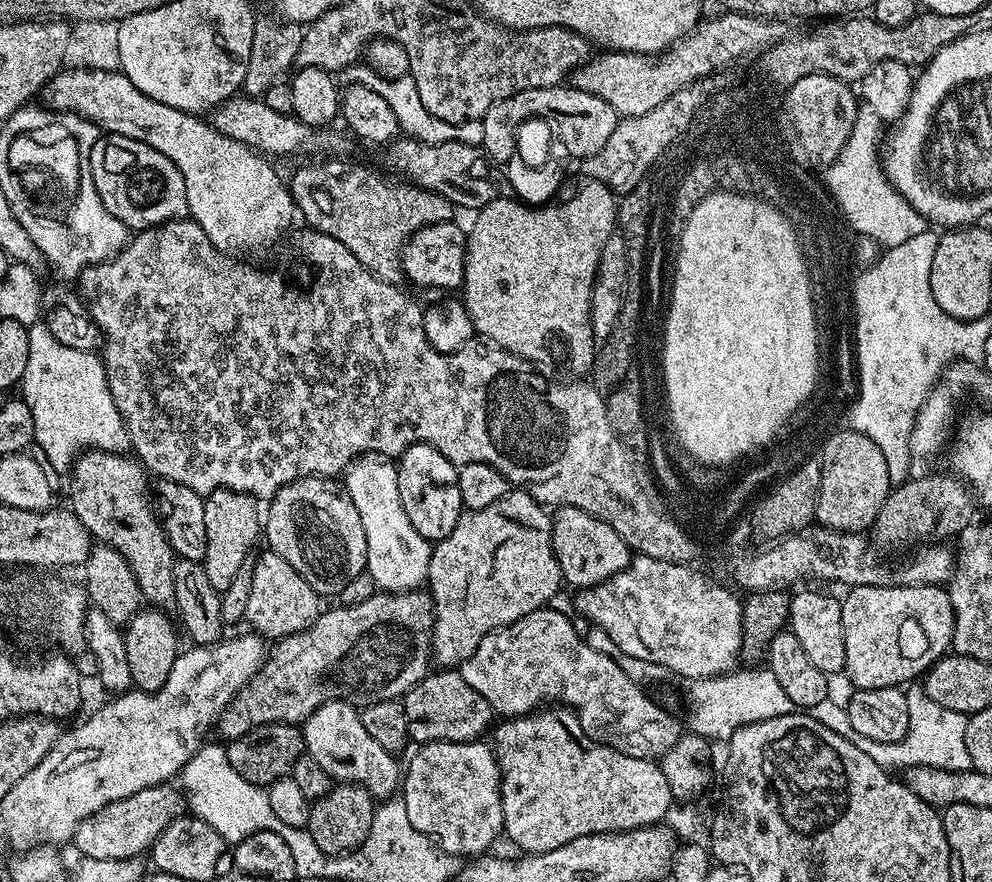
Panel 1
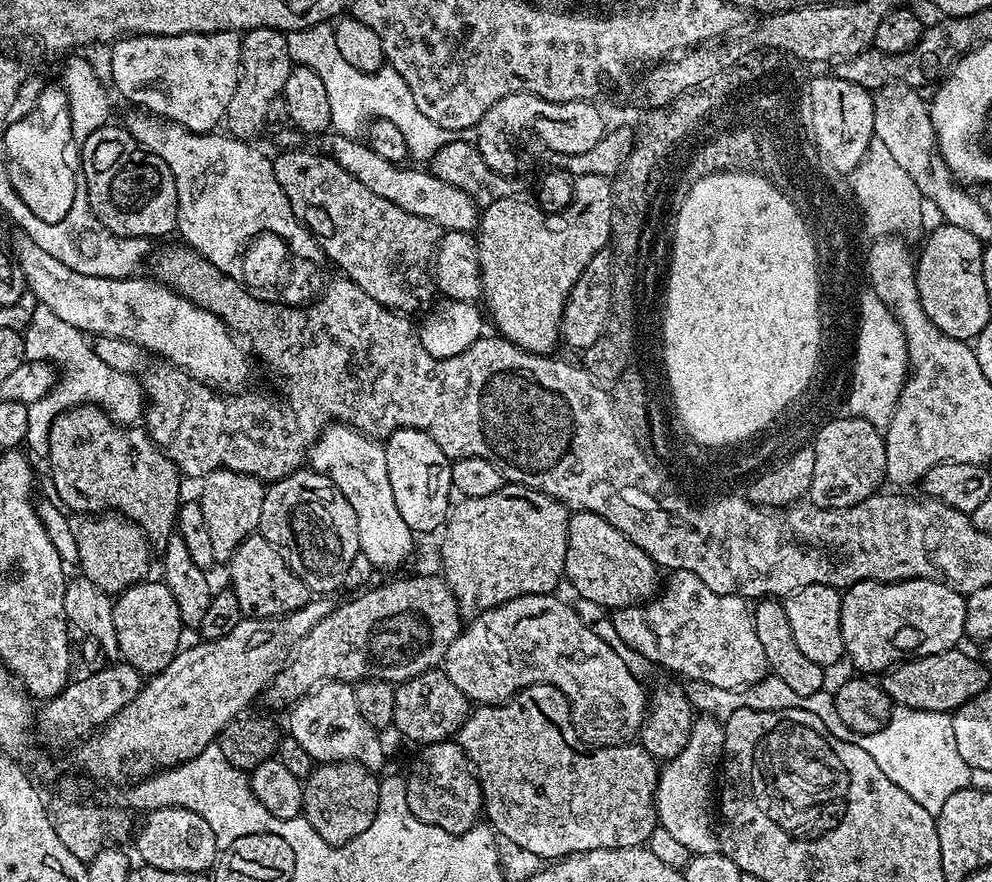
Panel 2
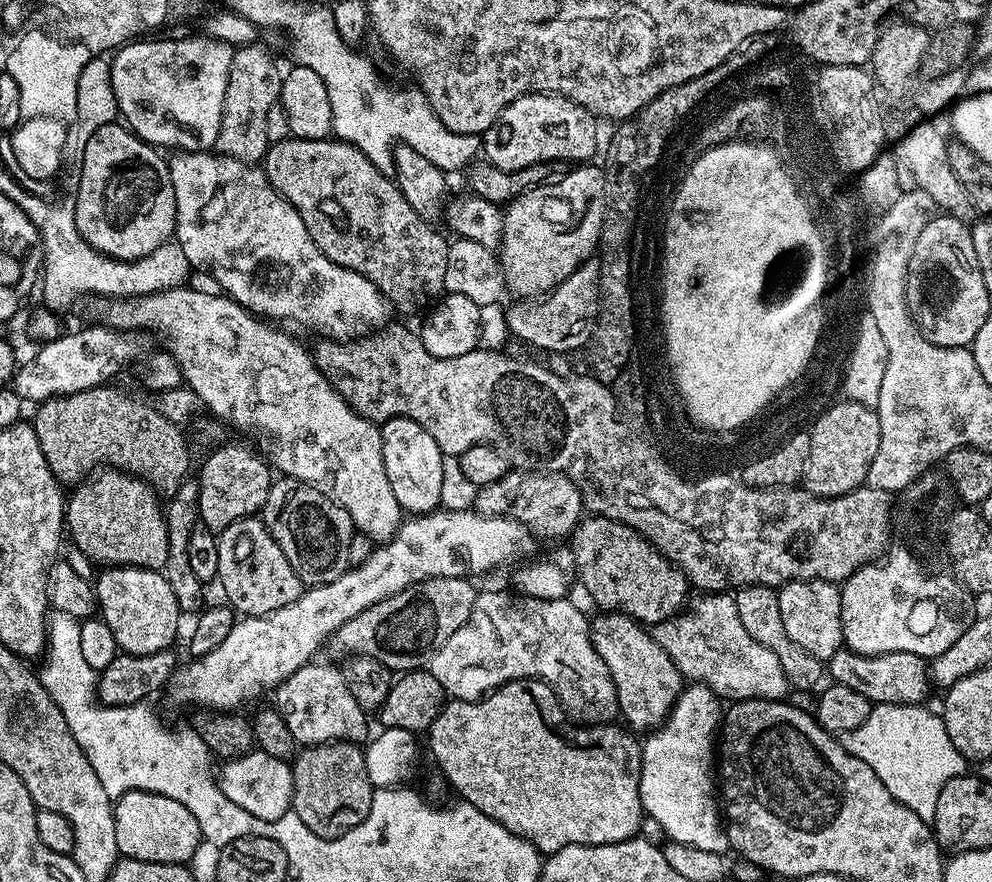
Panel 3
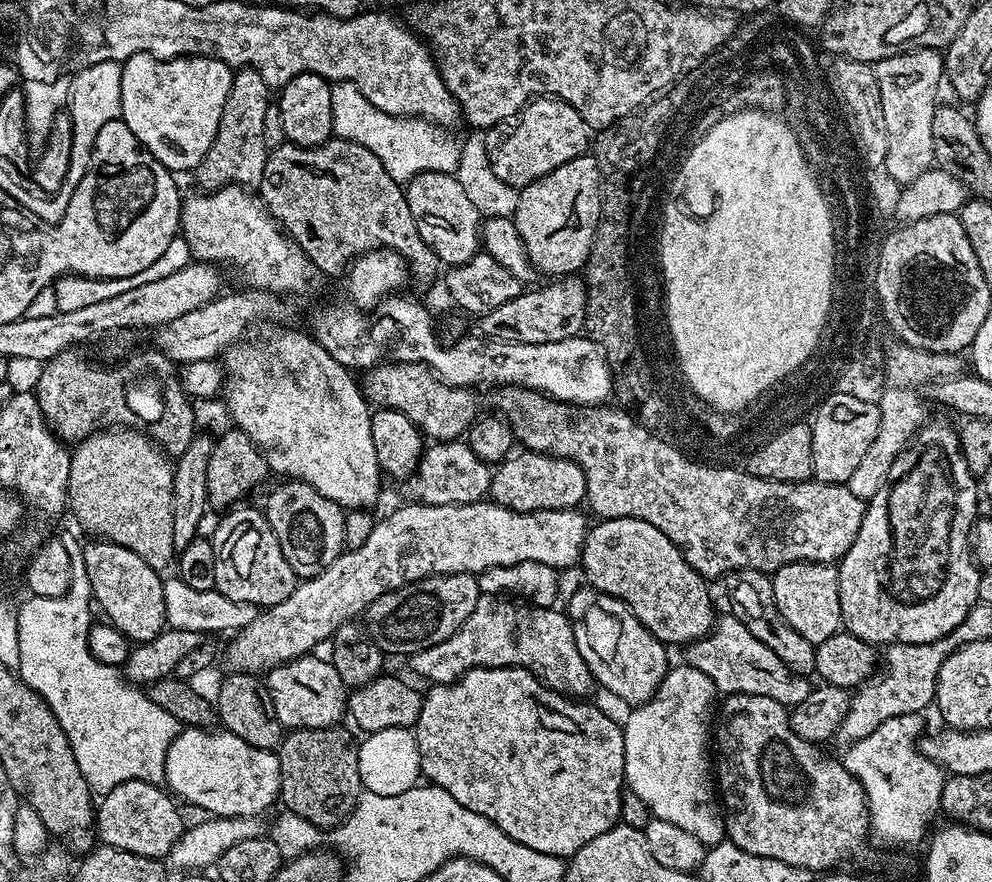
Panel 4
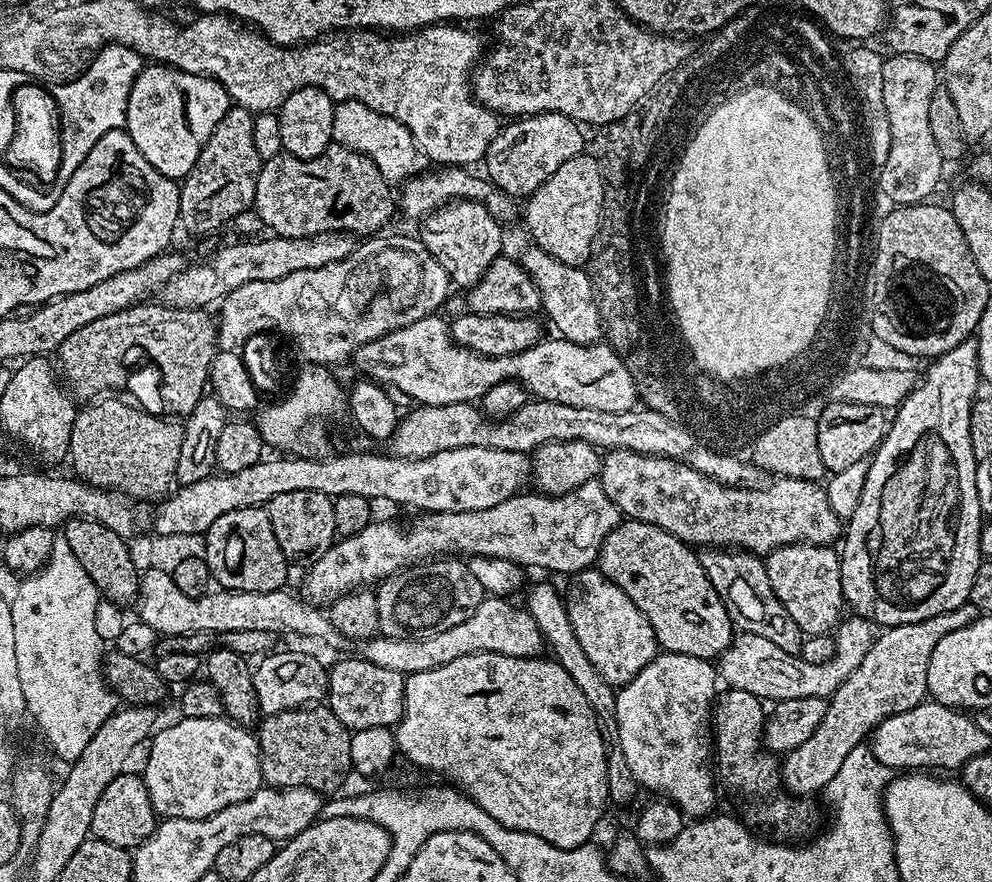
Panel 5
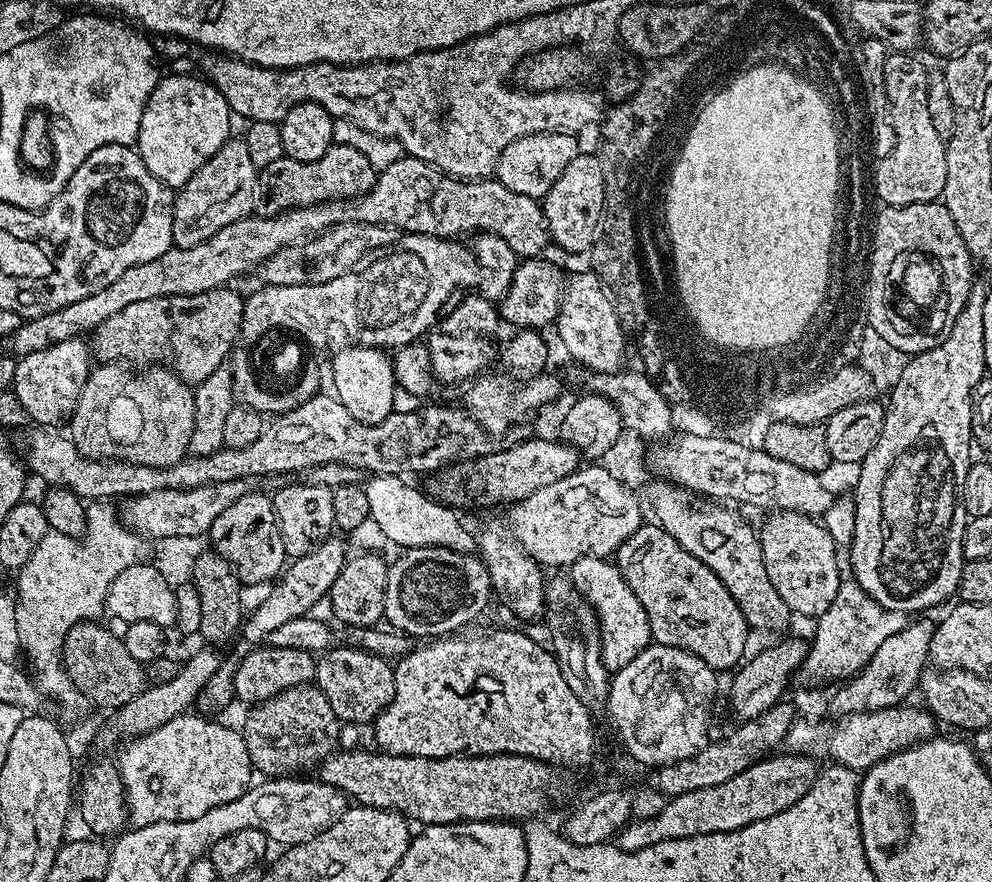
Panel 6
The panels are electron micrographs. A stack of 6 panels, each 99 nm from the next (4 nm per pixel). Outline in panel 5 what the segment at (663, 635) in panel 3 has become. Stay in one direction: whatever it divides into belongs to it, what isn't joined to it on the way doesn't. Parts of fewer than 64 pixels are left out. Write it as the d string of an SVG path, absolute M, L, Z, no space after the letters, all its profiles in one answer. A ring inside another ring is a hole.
M855 614L848 617L835 629L836 653L822 664L808 662L795 652L780 652L774 642L767 638L758 638L758 634L749 632L737 635L731 646L718 658L718 676L725 680L728 688L746 690L757 696L761 702L779 702L790 698L810 698L811 696L830 697L838 686L862 666L866 650L870 650L872 641L878 632L872 621Z

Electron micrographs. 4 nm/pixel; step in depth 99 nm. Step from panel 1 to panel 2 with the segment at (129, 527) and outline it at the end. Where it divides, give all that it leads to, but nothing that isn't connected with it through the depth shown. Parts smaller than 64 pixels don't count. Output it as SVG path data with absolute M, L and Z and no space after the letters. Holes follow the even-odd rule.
M80 404L77 408L67 408L53 420L50 426L46 459L48 459L48 472L52 475L52 488L56 491L55 499L65 509L71 510L70 508L73 508L76 512L84 512L80 514L119 514L125 520L130 520L138 525L144 531L144 537L147 538L148 543L156 550L164 549L166 542L170 542L170 538L177 531L177 516L182 505L182 497L180 498L182 474L176 469L171 458L152 441L152 437L148 435L143 427L117 424L115 420L111 420L101 408L96 407L94 404Z

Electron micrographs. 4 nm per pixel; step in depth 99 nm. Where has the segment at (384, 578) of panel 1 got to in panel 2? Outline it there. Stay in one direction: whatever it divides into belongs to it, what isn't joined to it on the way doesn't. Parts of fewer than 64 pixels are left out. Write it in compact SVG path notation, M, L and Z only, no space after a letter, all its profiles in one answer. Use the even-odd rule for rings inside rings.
M339 422L324 429L310 449L311 471L326 473L342 490L346 502L354 506L358 518L360 550L378 570L396 568L412 552L414 533L398 514L394 490L390 490L390 474L386 471L386 454L379 439L365 436L357 428Z

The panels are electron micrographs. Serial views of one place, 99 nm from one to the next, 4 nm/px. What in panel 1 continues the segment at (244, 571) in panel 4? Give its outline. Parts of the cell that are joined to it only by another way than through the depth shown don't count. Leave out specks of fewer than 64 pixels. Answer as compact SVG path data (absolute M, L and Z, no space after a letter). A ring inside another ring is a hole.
M264 550L256 556L254 578L250 582L250 602L246 606L247 623L252 623L257 633L273 641L293 636L312 625L322 611L322 597L313 590L310 582L286 562L277 552Z

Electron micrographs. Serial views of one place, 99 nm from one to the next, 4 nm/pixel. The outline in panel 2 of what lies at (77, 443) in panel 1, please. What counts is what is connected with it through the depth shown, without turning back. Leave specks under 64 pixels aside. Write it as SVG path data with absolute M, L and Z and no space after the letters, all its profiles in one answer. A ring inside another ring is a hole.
M36 305L22 335L25 361L42 360L58 369L58 379L52 385L52 389L28 405L30 430L26 441L27 447L32 447L40 454L47 453L48 435L53 420L67 408L77 408L80 404L96 405L117 424L136 426L141 423L146 412L146 397L141 381L131 372L113 370L111 366L106 366L106 362L98 358L89 337L70 326L70 322L58 318L58 314L50 310L50 306Z

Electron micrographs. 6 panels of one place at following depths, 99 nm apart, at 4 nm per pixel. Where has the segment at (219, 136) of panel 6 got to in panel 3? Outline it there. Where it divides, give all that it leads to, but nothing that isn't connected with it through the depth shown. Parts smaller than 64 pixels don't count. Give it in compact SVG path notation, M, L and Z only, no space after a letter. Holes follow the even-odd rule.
M203 34L184 36L181 40L152 39L156 38L134 40L115 49L111 57L112 84L123 123L145 144L160 150L206 152L215 149L233 45L211 40Z

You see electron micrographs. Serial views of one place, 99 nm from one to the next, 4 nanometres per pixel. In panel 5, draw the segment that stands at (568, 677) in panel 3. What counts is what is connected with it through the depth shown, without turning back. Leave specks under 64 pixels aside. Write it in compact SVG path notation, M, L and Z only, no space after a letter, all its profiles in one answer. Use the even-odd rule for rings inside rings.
M489 595L480 603L478 610L474 610L474 614L466 618L466 622L458 622L458 626L450 626L450 630L442 634L423 636L421 640L374 636L359 645L359 655L374 666L386 666L386 670L403 672L405 677L418 674L422 670L434 670L438 666L446 666L446 662L454 662L454 658L462 658L466 654L497 652L514 658L540 656L546 648L543 633L538 630L527 607L515 608L512 602L508 598Z

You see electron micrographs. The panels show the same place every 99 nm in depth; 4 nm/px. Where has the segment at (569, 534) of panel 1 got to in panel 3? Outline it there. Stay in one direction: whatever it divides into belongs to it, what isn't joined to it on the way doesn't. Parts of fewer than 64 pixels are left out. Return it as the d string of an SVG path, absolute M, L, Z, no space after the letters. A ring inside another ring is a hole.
M589 515L577 524L576 531L570 537L571 544L572 560L580 575L580 584L597 604L597 609L620 612L631 620L639 620L645 626L660 624L685 611L690 600L688 577L675 564L670 563L645 536L638 535L630 526L605 516Z

